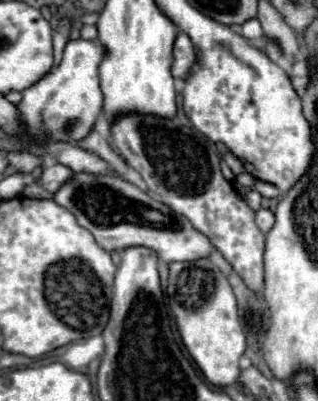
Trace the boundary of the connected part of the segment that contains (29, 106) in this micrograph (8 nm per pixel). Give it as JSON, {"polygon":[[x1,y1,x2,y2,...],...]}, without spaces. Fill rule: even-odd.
{"polygon":[[69,41,59,67,45,75,45,79,23,91,23,99,17,109,21,113,23,125,31,135,43,133,47,139,73,143,83,139,91,131,103,107,103,95,99,89,99,65,105,53,107,49,99,41]]}

